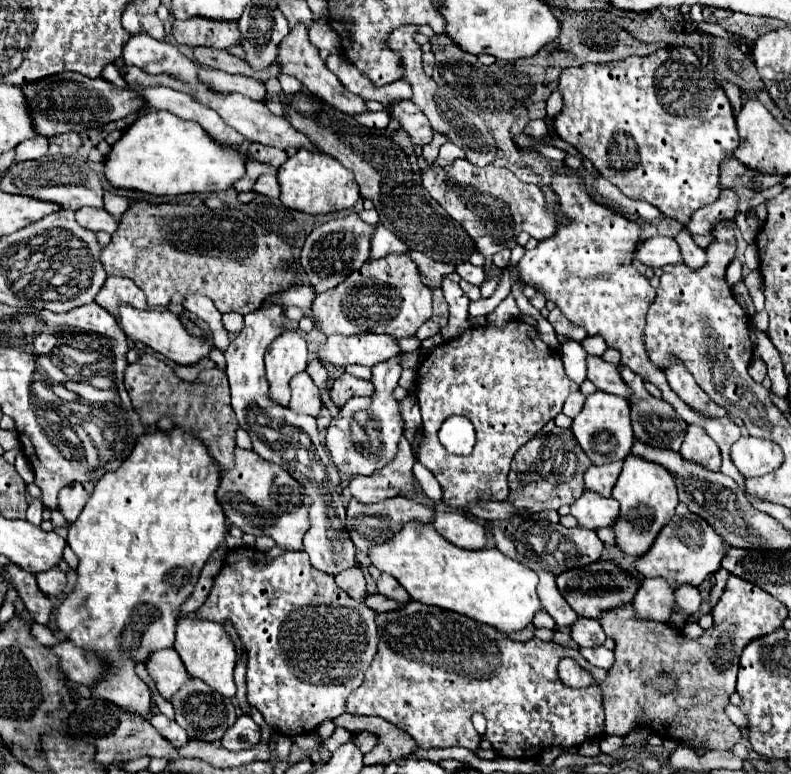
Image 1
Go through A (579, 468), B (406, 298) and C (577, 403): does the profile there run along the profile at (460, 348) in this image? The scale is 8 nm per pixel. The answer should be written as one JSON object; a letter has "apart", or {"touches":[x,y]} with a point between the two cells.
{"A":{"touches":[510,464]},"B":"apart","C":{"touches":[567,397]}}

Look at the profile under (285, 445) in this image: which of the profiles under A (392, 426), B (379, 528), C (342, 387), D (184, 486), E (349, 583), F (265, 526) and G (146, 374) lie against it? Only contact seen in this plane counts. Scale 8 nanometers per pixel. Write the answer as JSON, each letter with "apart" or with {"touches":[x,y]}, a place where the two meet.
{"A":{"touches":[332,460]},"B":{"touches":[347,531]},"C":"apart","D":"apart","E":{"touches":[344,570]},"F":{"touches":[299,484]},"G":{"touches":[230,402]}}

